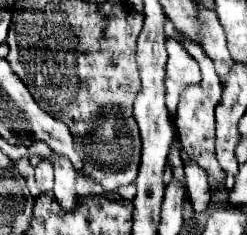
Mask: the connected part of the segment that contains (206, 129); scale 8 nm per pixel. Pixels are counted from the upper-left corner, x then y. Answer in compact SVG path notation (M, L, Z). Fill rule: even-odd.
M186 40L186 46L184 50L198 62L200 70L202 70L202 82L198 86L188 86L182 90L180 94L180 102L178 102L178 112L174 116L174 122L176 122L176 130L178 130L178 138L182 140L182 146L184 150L188 152L188 158L194 158L196 164L200 164L208 176L216 178L218 182L224 180L224 172L220 170L218 166L218 160L216 160L216 154L214 154L214 108L220 100L220 92L222 92L222 84L220 84L220 78L218 74L214 72L214 64L212 60L204 54L202 46L198 44L192 44L190 40Z

